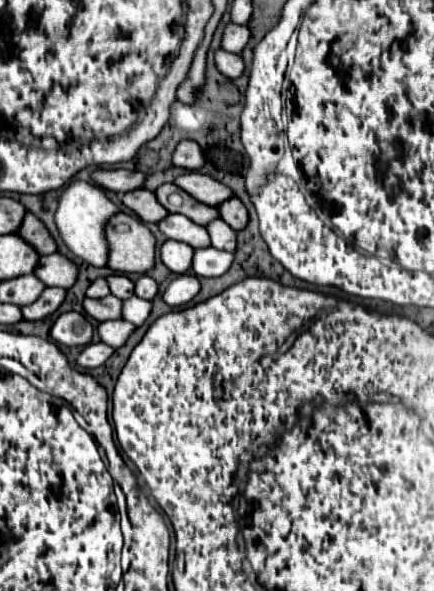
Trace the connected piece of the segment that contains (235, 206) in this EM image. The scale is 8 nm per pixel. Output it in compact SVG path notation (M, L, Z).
M232 196L224 204L220 204L218 210L220 210L220 218L228 226L232 226L236 232L246 228L246 224L248 224L248 210L246 210L246 206L236 196Z

